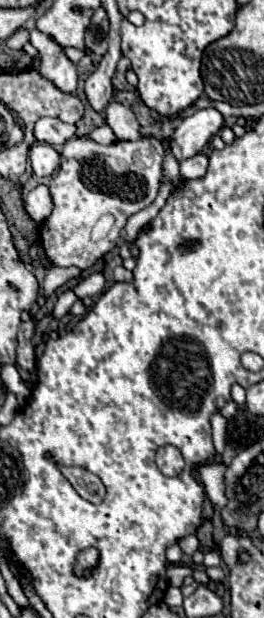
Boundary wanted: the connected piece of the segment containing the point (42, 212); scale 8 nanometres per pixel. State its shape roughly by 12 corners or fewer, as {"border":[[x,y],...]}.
{"border":[[38,184],[26,196],[26,212],[44,222],[52,212],[50,190]]}

